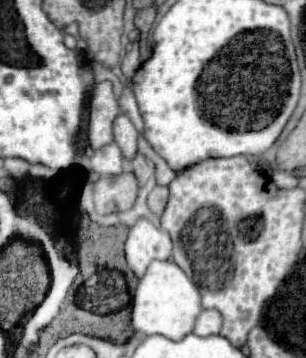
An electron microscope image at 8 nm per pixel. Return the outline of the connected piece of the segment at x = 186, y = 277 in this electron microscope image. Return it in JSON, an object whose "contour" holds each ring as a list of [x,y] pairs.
{"contour":[[[174,242],[172,256],[168,260],[152,260],[146,274],[140,278],[132,300],[132,328],[140,333],[140,342],[146,336],[166,336],[170,340],[182,340],[186,334],[194,334],[196,318],[202,310],[216,310],[200,306],[200,286],[192,280],[192,270],[184,270],[174,262]]]}

